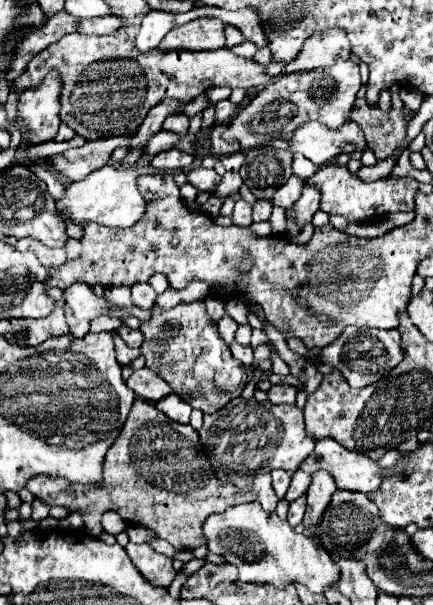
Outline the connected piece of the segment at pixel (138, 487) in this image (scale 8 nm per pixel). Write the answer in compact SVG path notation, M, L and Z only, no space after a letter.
M139 399L133 403L119 437L105 455L101 483L81 485L69 483L63 477L35 475L27 481L27 489L35 497L41 497L47 505L63 505L69 511L79 511L91 537L99 537L103 533L101 515L105 511L115 511L125 523L143 525L169 541L175 549L187 551L205 545L201 523L211 513L221 513L227 509L233 495L253 497L266 511L275 511L279 501L271 487L271 475L255 477L251 489L245 491L235 489L235 485L219 485L199 443L197 431L191 425L171 421L167 415L159 413L155 405Z

